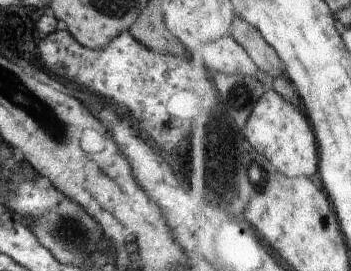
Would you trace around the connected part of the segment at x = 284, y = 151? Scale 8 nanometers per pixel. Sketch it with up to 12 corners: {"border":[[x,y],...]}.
{"border":[[277,89],[244,132],[287,175],[321,169],[313,121]]}

